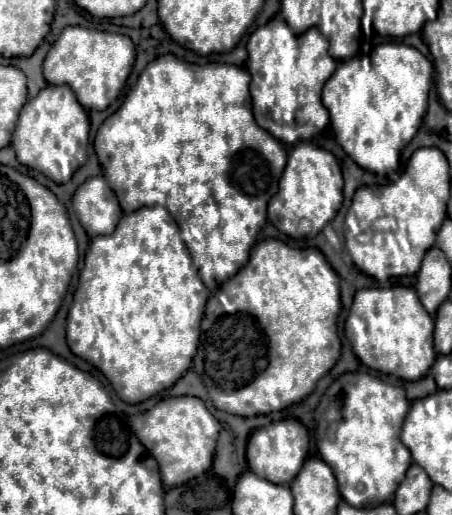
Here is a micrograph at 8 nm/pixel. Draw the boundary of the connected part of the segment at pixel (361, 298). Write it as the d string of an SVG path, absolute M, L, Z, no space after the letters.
M363 288L355 294L351 312L361 316L367 324L371 356L365 360L369 360L373 370L381 374L393 374L401 380L421 380L429 372L435 360L433 320L419 304L413 288Z

